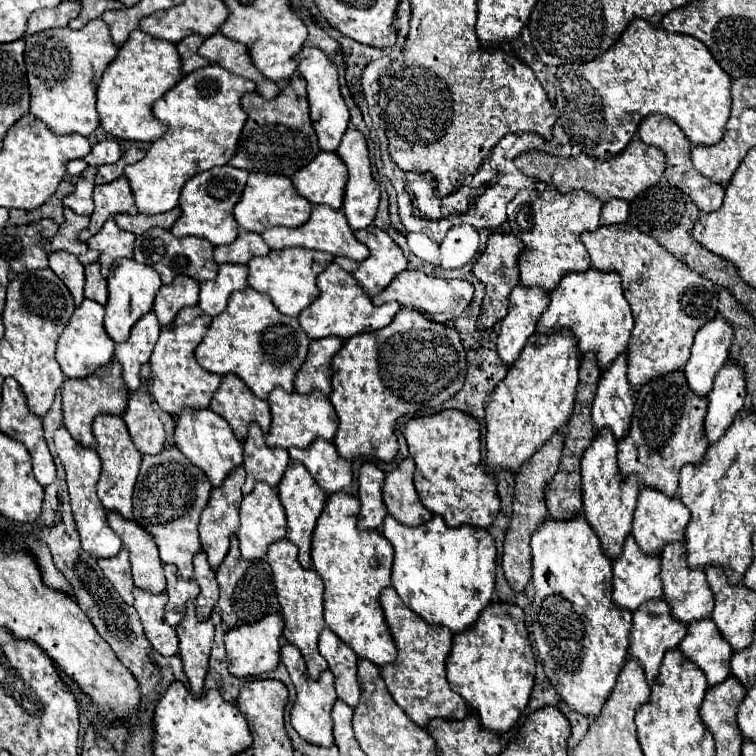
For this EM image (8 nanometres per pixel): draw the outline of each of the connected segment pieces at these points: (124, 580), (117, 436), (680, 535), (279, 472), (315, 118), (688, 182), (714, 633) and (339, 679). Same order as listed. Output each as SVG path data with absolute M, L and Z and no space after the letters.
M121 549L115 557L97 559L97 563L99 563L101 571L105 573L105 577L111 579L113 587L123 597L123 601L133 605L133 577L131 577L131 565L129 565L127 549Z
M97 415L93 419L93 435L97 439L97 453L101 457L101 477L97 481L97 495L105 509L117 511L123 517L131 519L131 499L133 499L133 487L139 475L141 465L141 453L131 443L131 437L127 435L127 425L123 423L121 415Z
M643 487L639 491L637 509L633 517L633 535L637 545L645 553L661 553L661 549L669 541L683 541L685 539L685 527L689 523L689 509L681 503L679 497L669 497L653 487Z
M257 423L249 425L249 435L243 443L243 449L245 449L243 467L247 473L247 479L243 483L243 495L251 493L253 485L259 481L265 481L271 487L277 487L289 463L287 449L267 447L263 431L259 429Z
M305 47L297 55L299 61L299 73L307 81L307 93L309 93L309 109L311 109L311 121L315 127L315 133L319 137L319 147L323 151L335 151L341 143L341 137L349 125L349 109L341 97L339 91L339 75L337 65L317 47Z
M659 113L647 115L641 121L641 125L639 125L639 139L643 143L647 143L647 145L655 145L655 147L659 147L659 149L665 151L665 155L667 155L667 167L665 167L667 169L665 171L667 181L673 187L679 187L683 193L687 193L693 199L693 203L699 207L699 211L711 213L711 211L715 211L715 209L721 207L723 197L725 197L725 187L719 185L719 183L715 183L715 181L711 181L711 179L705 179L693 167L693 163L691 163L691 141L687 139L687 135L679 129L679 125L673 119L665 117L665 115L659 115Z
M711 619L691 623L679 649L705 673L709 685L717 685L729 677L733 649L727 645L723 635L719 635L719 629Z
M327 627L319 633L319 653L327 659L335 675L335 691L341 701L355 707L361 691L357 685L357 655Z

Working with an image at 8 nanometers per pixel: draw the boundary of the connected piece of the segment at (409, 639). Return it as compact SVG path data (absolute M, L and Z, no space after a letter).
M393 587L381 591L379 603L397 647L397 661L381 667L381 677L385 679L395 703L421 727L435 717L463 719L467 715L467 701L459 693L451 691L445 677L445 661L453 645L453 633L447 631L447 627L433 627L417 617L415 611L405 607Z

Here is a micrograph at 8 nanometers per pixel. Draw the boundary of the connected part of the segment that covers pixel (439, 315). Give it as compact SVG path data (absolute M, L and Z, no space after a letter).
M405 269L393 277L391 285L387 285L379 295L373 297L373 303L383 305L387 301L397 301L403 307L411 307L425 313L433 321L445 323L457 319L469 307L471 299L473 299L473 285L463 279L439 279L439 277L429 277L423 271Z

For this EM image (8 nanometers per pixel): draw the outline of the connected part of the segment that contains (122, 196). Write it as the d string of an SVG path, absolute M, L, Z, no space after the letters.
M119 177L105 185L97 185L93 201L95 201L95 211L91 213L89 227L79 233L81 241L87 241L89 237L93 237L103 227L107 217L111 217L111 215L117 215L117 213L137 215L133 191L125 177Z

